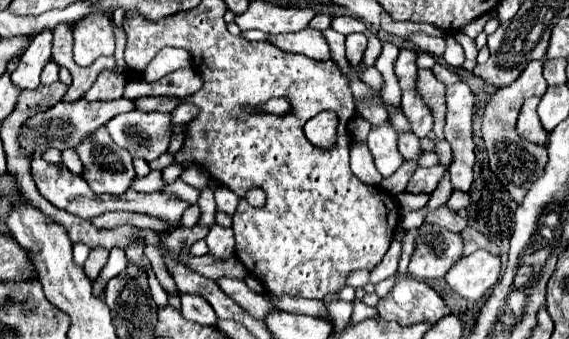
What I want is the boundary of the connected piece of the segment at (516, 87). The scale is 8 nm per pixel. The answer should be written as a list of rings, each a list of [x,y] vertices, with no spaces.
[[[530,61],[526,65],[524,77],[518,77],[512,85],[498,89],[486,111],[484,111],[484,121],[482,121],[482,137],[486,143],[486,151],[488,151],[488,159],[490,159],[490,169],[496,173],[496,177],[500,179],[500,183],[506,185],[506,189],[510,191],[510,195],[514,197],[516,203],[520,203],[526,195],[526,191],[532,187],[534,179],[538,179],[546,167],[546,159],[548,159],[548,145],[538,145],[538,143],[528,143],[526,139],[522,139],[516,133],[516,117],[518,111],[524,103],[524,99],[528,99],[530,95],[538,95],[542,97],[546,91],[546,81],[542,77],[542,61]]]

